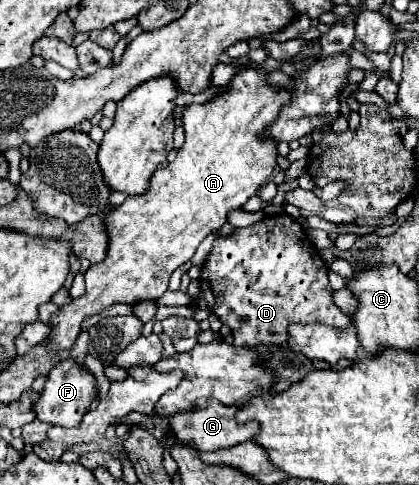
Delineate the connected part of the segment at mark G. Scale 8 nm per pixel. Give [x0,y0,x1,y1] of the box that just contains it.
[170,400,260,452]

